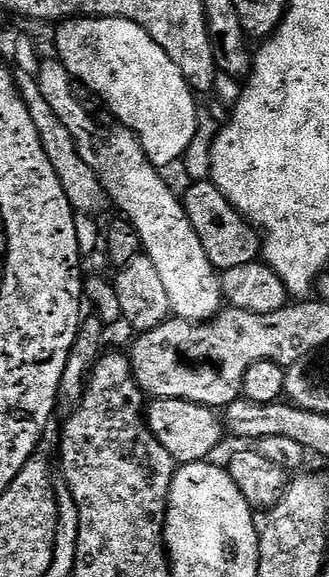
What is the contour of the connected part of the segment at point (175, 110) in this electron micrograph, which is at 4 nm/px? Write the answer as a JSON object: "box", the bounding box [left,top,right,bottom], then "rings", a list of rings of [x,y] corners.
{"box":[55,18,198,166],"rings":[[[73,18],[61,26],[55,53],[73,79],[89,86],[120,117],[119,125],[139,138],[153,166],[177,165],[194,140],[198,115],[197,95],[178,72],[178,64],[130,20]]]}

